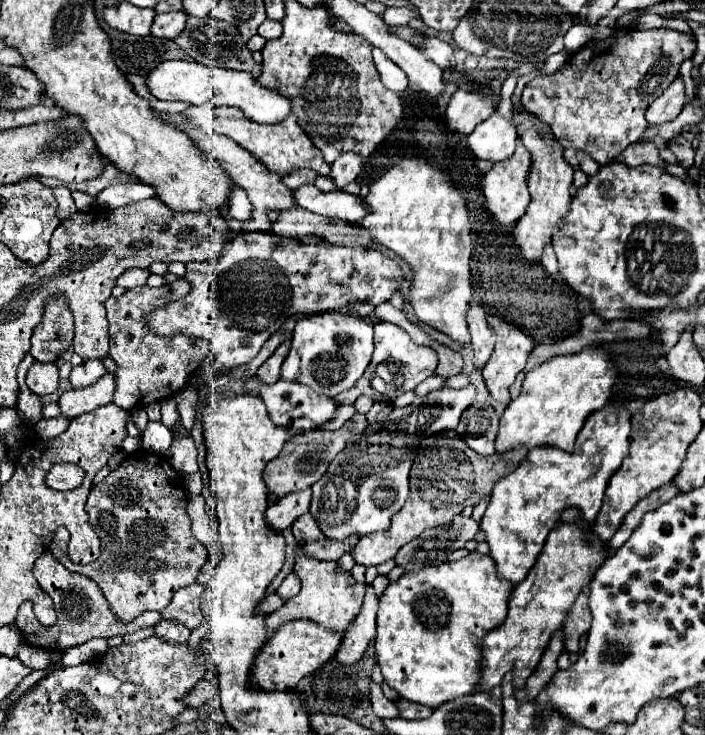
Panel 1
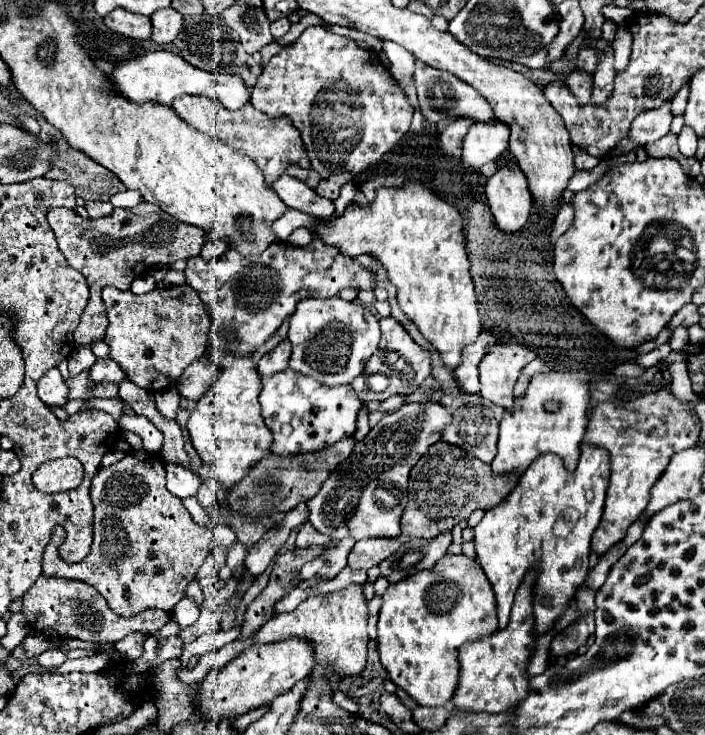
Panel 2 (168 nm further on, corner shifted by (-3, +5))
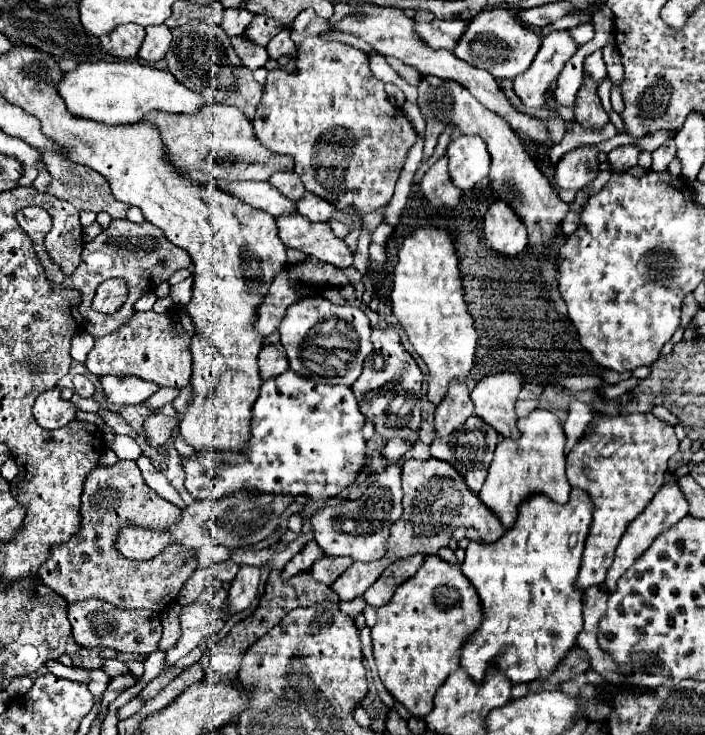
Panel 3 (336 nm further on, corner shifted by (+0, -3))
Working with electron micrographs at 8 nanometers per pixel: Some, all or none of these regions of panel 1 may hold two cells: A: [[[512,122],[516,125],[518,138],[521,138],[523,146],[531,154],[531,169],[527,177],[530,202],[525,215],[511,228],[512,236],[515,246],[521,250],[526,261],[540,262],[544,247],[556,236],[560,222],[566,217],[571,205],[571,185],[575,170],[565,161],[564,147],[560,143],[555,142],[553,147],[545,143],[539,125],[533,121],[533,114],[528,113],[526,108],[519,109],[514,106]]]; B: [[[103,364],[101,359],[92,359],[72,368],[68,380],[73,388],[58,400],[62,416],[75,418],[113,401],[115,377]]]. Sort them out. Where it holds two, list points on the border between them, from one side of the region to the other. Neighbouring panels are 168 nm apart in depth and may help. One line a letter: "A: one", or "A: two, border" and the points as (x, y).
A: one
B: two, border (108, 372), (87, 386), (73, 388)

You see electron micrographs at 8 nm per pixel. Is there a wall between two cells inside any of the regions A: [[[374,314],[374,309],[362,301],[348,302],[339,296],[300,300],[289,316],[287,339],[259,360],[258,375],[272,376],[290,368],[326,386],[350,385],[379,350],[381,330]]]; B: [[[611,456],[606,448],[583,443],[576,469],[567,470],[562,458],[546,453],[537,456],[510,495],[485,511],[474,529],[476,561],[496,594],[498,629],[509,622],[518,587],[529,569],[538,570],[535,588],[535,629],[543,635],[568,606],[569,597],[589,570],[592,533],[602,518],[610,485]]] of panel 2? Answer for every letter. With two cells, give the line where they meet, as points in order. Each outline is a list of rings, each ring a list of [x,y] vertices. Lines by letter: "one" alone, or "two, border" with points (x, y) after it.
A: two, border (286, 339), (290, 342), (289, 367)
B: one

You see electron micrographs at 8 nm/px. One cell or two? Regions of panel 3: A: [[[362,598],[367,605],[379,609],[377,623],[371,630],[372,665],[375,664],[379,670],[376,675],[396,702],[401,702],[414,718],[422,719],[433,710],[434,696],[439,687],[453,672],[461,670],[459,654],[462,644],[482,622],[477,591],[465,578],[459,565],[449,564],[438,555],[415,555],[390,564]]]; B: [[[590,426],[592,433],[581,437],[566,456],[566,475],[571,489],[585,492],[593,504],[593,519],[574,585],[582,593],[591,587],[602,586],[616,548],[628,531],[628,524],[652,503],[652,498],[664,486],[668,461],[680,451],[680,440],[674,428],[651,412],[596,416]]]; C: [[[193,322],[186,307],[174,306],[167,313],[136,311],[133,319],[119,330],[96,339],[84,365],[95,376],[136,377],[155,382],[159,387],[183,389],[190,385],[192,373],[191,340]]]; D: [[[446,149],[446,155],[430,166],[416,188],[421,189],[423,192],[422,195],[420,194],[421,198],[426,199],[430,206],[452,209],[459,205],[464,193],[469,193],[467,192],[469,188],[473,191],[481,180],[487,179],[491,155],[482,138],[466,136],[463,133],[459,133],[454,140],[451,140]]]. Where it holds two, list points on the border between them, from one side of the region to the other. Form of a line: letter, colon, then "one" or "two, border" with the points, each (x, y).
A: two, border (425, 555), (415, 573), (395, 589), (388, 602), (378, 608)
B: one
C: one
D: two, border (446, 155), (445, 167), (449, 179), (464, 192)

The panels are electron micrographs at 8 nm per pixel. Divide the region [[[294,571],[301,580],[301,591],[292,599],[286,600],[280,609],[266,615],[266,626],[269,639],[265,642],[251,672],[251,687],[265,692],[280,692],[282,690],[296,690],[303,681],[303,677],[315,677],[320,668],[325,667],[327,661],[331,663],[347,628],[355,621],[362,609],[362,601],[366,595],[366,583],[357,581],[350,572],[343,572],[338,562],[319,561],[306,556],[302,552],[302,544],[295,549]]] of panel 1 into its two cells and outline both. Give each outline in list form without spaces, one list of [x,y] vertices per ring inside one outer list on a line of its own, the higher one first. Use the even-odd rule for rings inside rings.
[[[302,544],[295,549],[294,571],[301,580],[301,591],[292,599],[286,600],[280,609],[266,615],[268,634],[273,634],[281,625],[296,619],[314,621],[337,634],[344,634],[355,621],[362,609],[366,595],[366,583],[357,581],[350,572],[343,572],[338,562],[319,561],[302,552]]]
[[[296,619],[281,625],[275,633],[270,634],[264,648],[257,654],[251,672],[251,687],[265,692],[296,690],[303,683],[303,677],[315,677],[320,668],[329,665],[327,661],[331,663],[343,636],[306,619]]]

